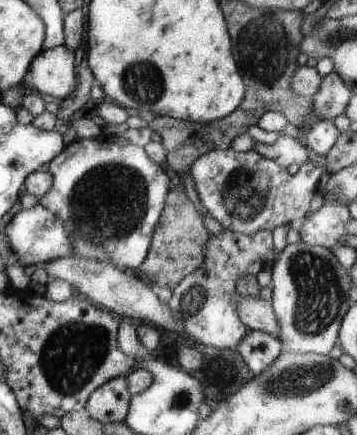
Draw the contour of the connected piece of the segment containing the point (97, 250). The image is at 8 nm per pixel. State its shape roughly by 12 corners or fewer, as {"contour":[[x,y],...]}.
{"contour":[[102,133],[48,164],[38,203],[73,255],[129,273],[150,254],[171,178]]}

